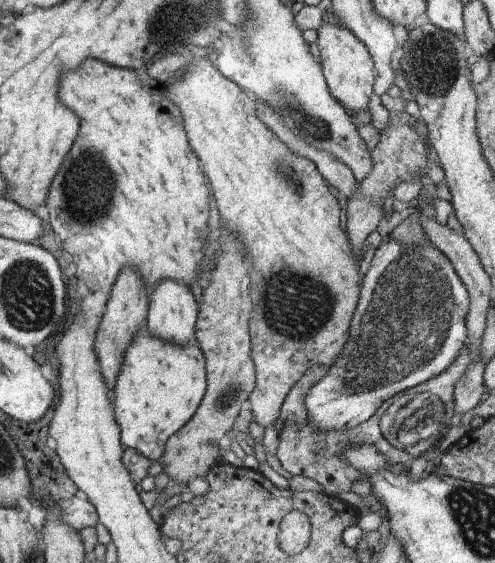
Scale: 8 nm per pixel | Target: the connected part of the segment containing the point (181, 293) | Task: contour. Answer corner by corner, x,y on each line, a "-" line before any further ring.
173,279
162,280
149,293
148,320
146,322
148,332
170,343
186,345
195,342
198,305
189,285

